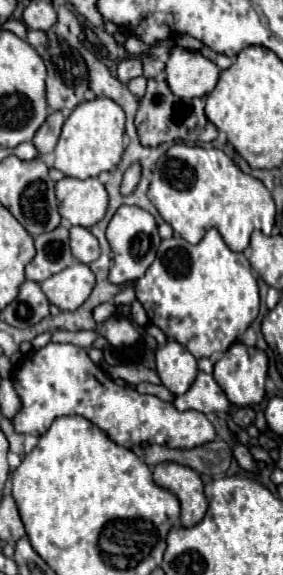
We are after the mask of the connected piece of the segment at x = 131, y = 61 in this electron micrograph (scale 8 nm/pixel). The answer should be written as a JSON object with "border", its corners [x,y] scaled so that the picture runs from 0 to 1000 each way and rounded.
{"border":[[[438,99],[417,110],[417,137],[445,148],[452,137],[502,130],[502,106],[488,99]]]}

